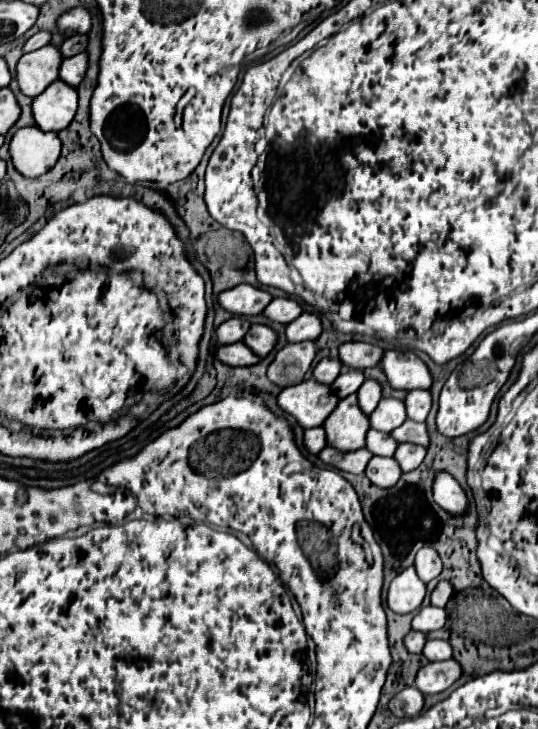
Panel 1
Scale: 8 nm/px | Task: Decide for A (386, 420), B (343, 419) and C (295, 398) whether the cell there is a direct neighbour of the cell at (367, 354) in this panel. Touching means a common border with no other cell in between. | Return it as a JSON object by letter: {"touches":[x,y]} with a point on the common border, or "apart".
{"A":"apart","B":"apart","C":"apart"}

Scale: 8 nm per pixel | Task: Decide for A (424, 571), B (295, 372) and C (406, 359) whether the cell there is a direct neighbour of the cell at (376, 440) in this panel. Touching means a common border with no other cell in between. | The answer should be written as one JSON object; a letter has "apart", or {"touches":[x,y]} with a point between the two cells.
{"A":"apart","B":"apart","C":"apart"}

